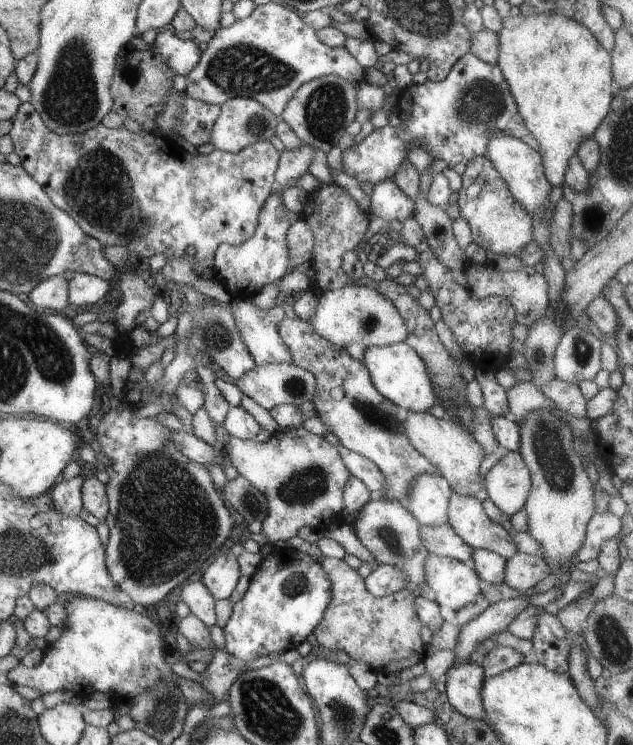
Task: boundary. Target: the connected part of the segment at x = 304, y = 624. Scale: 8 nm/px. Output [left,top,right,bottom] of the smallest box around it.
[222,546,331,662]

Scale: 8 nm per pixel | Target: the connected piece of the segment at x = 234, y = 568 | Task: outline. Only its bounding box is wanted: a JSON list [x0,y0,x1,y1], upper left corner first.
[201,549,240,601]

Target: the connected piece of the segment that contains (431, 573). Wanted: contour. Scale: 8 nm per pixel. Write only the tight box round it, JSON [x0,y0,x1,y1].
[424,553,484,612]

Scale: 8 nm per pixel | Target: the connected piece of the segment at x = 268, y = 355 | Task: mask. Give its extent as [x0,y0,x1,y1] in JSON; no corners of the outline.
[229,298,294,365]

